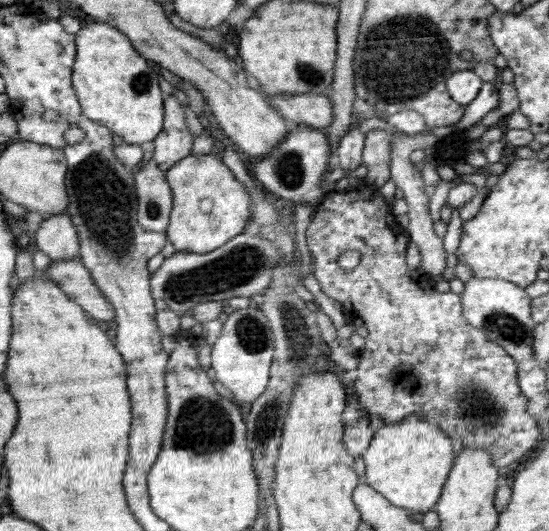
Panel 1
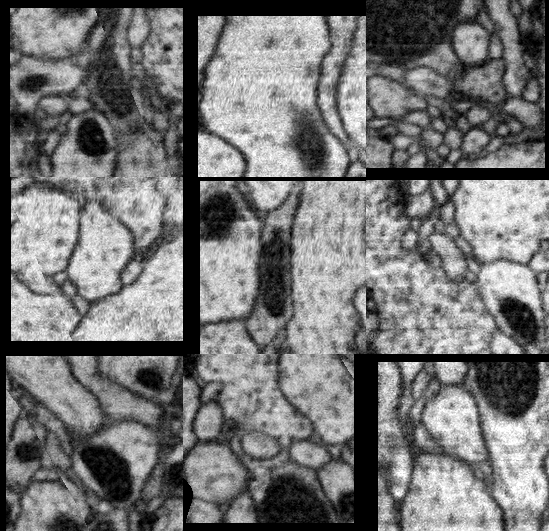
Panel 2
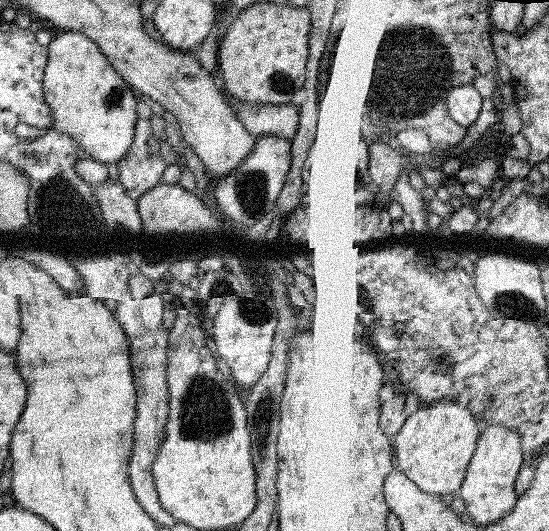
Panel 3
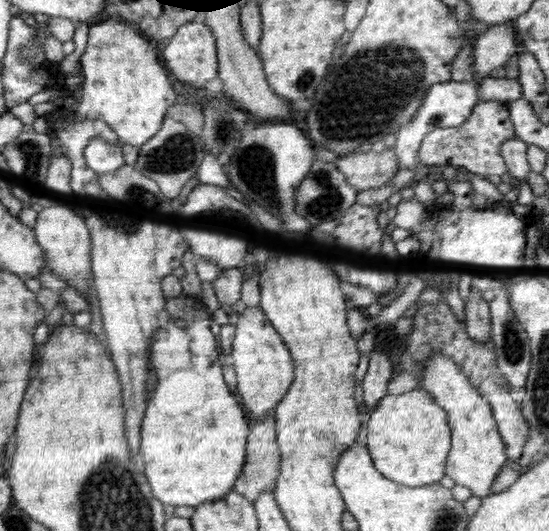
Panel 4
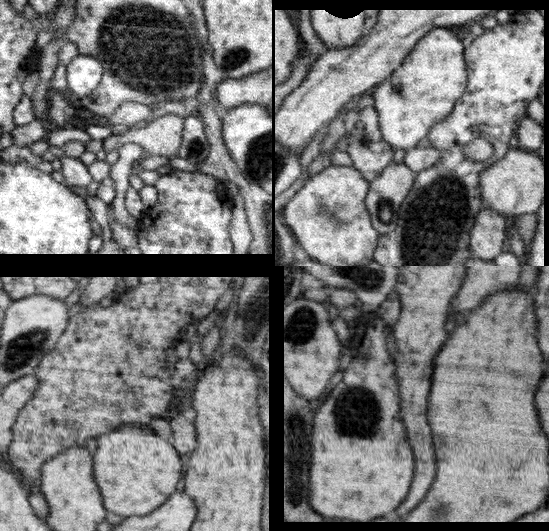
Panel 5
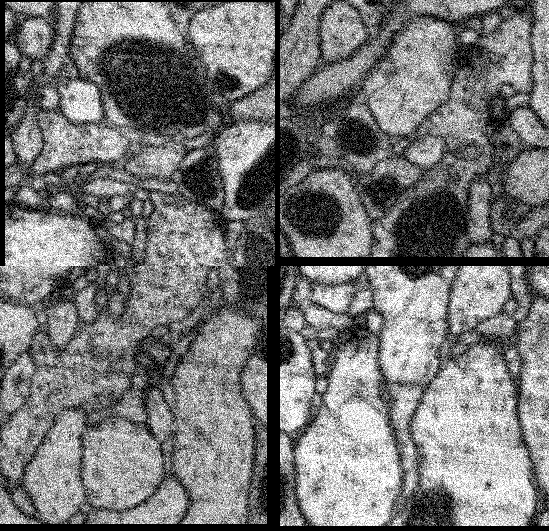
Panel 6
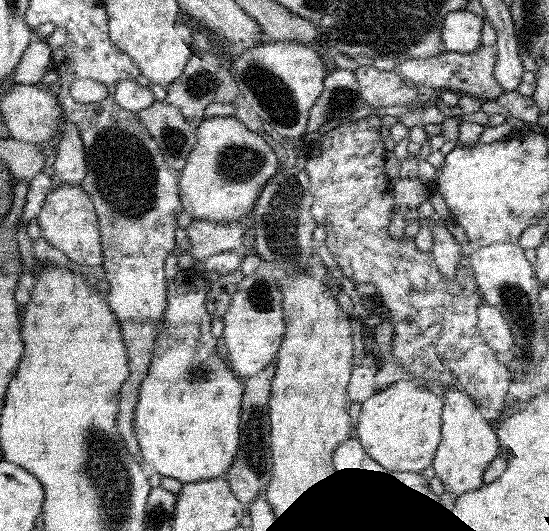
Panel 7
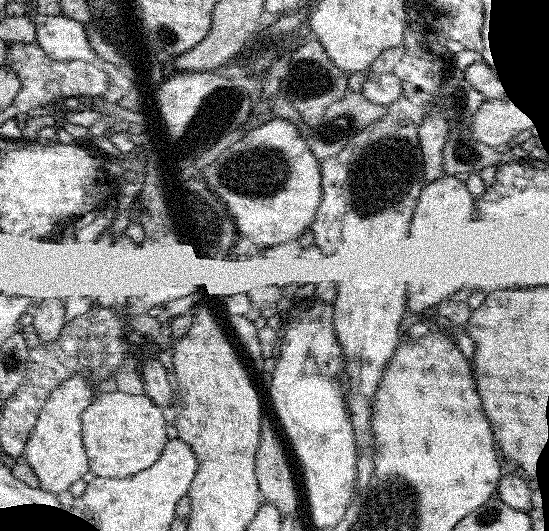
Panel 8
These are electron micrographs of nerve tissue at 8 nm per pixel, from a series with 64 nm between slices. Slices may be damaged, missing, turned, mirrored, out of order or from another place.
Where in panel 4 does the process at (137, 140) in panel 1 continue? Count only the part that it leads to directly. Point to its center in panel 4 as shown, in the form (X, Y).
(124, 84)

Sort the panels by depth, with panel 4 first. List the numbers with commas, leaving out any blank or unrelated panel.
4, 8, 6, 7, 2, 5, 3, 1

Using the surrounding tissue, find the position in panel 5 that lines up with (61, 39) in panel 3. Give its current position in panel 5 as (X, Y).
(452, 37)

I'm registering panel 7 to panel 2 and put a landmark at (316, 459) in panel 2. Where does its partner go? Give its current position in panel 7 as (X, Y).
(142, 102)

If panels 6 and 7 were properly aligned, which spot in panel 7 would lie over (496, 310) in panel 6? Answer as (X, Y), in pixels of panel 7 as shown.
(50, 242)

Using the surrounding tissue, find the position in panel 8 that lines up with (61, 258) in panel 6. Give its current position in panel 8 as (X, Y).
(52, 185)

